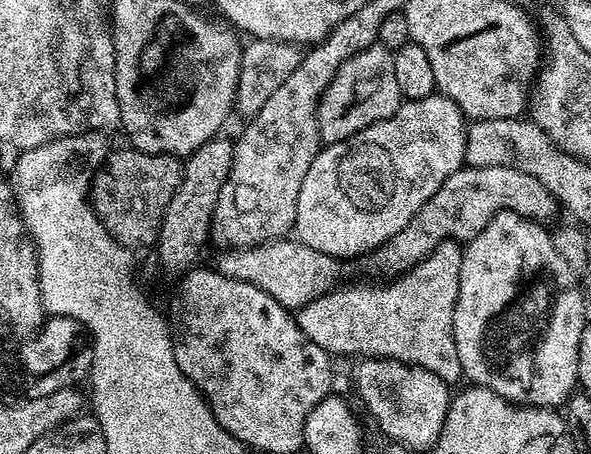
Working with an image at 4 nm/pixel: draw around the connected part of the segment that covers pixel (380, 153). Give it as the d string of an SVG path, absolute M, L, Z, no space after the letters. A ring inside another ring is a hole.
M433 95L418 101L404 101L400 110L390 119L366 127L345 141L339 141L333 145L325 144L314 159L314 163L310 163L310 171L306 171L306 179L302 179L302 191L298 191L298 203L294 206L296 211L295 236L302 243L306 243L306 247L314 247L314 251L322 251L331 257L349 259L348 257L358 256L357 258L359 258L361 255L373 252L379 245L386 243L394 235L398 235L398 231L402 231L406 227L406 223L410 223L410 219L414 219L414 215L418 215L418 211L434 195L434 191L438 191L438 187L442 187L442 183L446 183L446 179L450 175L454 175L454 171L462 168L465 164L464 151L467 134L466 118L459 107L449 97Z

